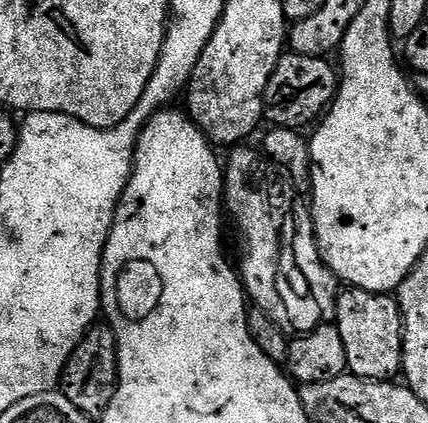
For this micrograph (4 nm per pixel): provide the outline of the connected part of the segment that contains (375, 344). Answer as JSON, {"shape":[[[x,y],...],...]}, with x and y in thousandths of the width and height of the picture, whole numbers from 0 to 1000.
{"shape":[[[822,678],[801,688],[790,693],[778,757],[797,790],[797,809],[806,809],[811,879],[869,901],[921,891],[914,887],[935,877],[942,856],[942,752],[925,702]]]}

